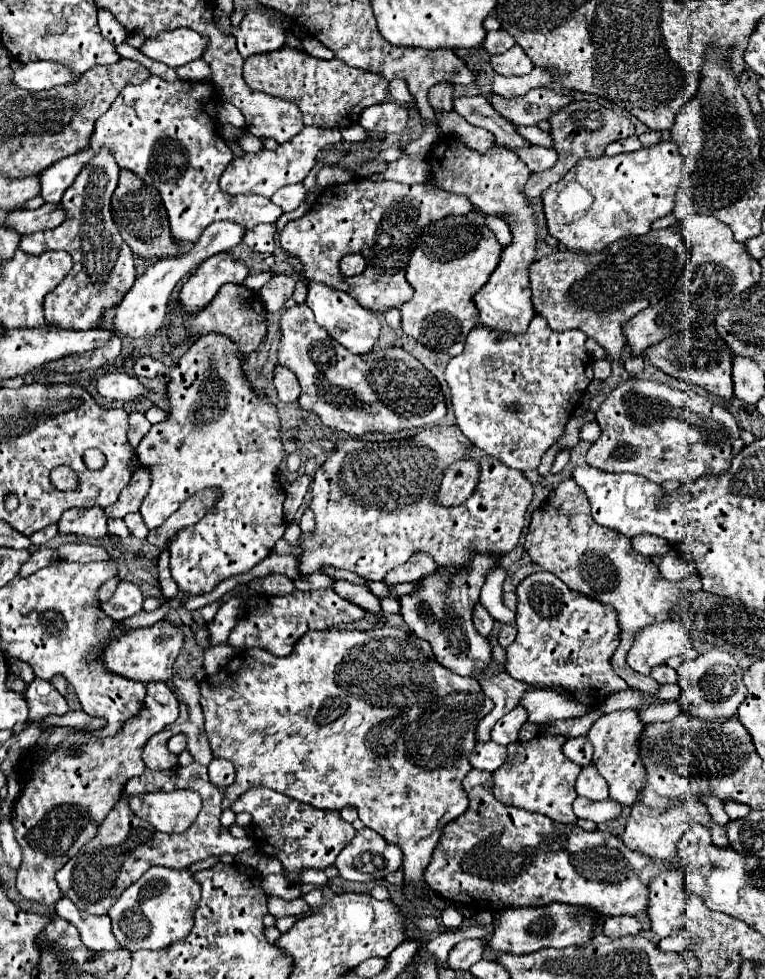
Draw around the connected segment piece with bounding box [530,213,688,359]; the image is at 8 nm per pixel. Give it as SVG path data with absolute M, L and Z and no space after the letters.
M666 215L652 223L652 229L642 237L624 237L594 255L582 255L576 251L556 251L550 253L530 265L530 289L532 289L532 305L536 315L542 315L546 323L554 331L568 331L578 329L586 333L586 337L594 337L614 359L620 357L626 337L622 333L622 323L630 321L642 309L656 305L678 281L686 267L686 245L682 243L682 235L678 235L678 225L674 225L674 215Z

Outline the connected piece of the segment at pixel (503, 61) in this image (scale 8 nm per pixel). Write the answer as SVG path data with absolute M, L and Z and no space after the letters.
M514 45L502 55L492 55L490 57L490 67L500 75L526 75L526 73L532 71L534 65L524 55L522 47Z

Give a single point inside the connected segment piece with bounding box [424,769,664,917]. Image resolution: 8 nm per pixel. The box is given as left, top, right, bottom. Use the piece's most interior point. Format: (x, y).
(494, 856)

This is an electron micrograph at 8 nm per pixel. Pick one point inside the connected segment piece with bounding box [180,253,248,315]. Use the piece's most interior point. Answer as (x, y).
(199, 290)

